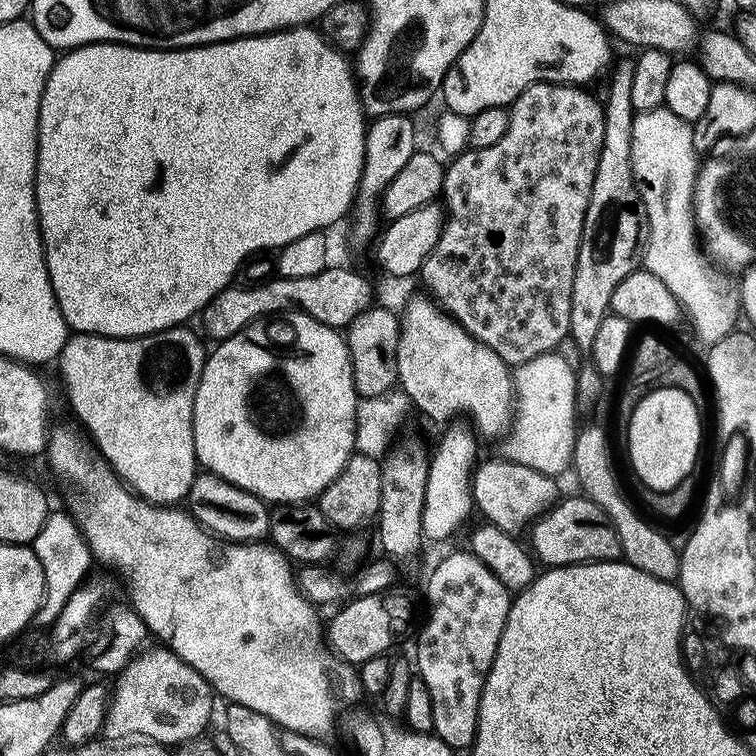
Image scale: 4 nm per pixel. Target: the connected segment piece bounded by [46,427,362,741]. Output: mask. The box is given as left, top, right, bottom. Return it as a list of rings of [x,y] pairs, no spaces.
[[[53,427],[51,429],[46,449],[48,464],[76,491],[72,496],[72,509],[70,509],[70,512],[76,524],[80,527],[80,532],[88,544],[91,555],[97,561],[100,559],[102,563],[109,564],[110,567],[118,570],[124,576],[125,582],[128,583],[129,598],[127,597],[127,599],[135,612],[144,620],[145,626],[147,626],[151,635],[156,640],[157,638],[160,639],[157,641],[163,647],[169,648],[174,654],[178,654],[182,658],[182,662],[186,662],[191,668],[198,670],[198,674],[202,674],[202,678],[210,685],[213,693],[217,697],[225,696],[225,701],[228,704],[237,704],[238,706],[246,706],[250,710],[258,710],[258,714],[270,718],[277,729],[286,732],[297,732],[315,740],[327,741],[329,739],[328,735],[335,728],[338,728],[336,711],[339,710],[340,703],[352,704],[359,696],[362,696],[360,677],[353,665],[345,664],[339,656],[333,654],[327,647],[322,646],[322,620],[320,624],[319,618],[316,617],[317,605],[307,600],[296,588],[294,568],[288,557],[268,542],[235,544],[232,540],[221,540],[213,532],[205,530],[193,518],[191,511],[180,506],[152,504],[149,500],[142,499],[141,496],[136,495],[131,488],[122,483],[115,470],[104,461],[104,457],[96,451],[95,447],[89,446],[85,437],[79,431],[77,432],[72,428]]]

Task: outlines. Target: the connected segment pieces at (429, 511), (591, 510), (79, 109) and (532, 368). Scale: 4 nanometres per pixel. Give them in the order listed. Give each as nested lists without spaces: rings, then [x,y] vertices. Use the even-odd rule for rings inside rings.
[[[451,425],[429,457],[425,505],[422,508],[423,537],[438,542],[448,539],[473,513],[471,476],[478,458],[475,433],[469,427]]]
[[[565,495],[557,499],[556,503],[531,525],[527,533],[527,543],[533,557],[548,568],[565,568],[568,564],[590,564],[597,560],[620,560],[618,534],[608,515],[587,496],[575,495]]]
[[[301,26],[301,27],[298,27],[298,28],[286,28],[286,29],[284,29],[284,31],[282,31],[282,32],[268,32],[268,33],[266,33],[266,34],[265,34],[265,36],[245,36],[245,37],[243,37],[243,38],[241,38],[241,39],[239,39],[239,40],[221,40],[221,41],[220,41],[220,43],[219,43],[219,44],[201,44],[201,45],[199,45],[199,46],[197,46],[197,47],[195,47],[195,48],[174,48],[174,49],[171,49],[171,50],[165,50],[165,49],[163,49],[163,48],[133,48],[133,47],[132,47],[132,45],[130,45],[130,44],[110,44],[110,43],[107,43],[107,42],[105,42],[105,43],[102,43],[102,44],[81,44],[81,45],[80,45],[80,47],[78,47],[78,48],[73,48],[73,49],[71,49],[71,50],[68,50],[68,51],[65,51],[65,52],[64,52],[64,53],[63,53],[63,55],[61,55],[61,56],[60,56],[60,57],[59,57],[59,59],[57,59],[57,61],[56,61],[56,65],[55,65],[55,66],[53,66],[53,67],[52,67],[52,69],[51,69],[51,70],[50,70],[50,74],[49,74],[49,75],[48,75],[48,80],[47,80],[47,81],[46,81],[46,83],[44,83],[44,93],[43,93],[43,94],[42,94],[42,102],[41,102],[41,103],[40,103],[40,117],[39,117],[39,118],[38,118],[38,134],[37,134],[37,135],[36,135],[36,213],[37,213],[37,214],[38,214],[38,218],[39,218],[39,219],[40,219],[40,237],[41,237],[41,238],[42,238],[42,242],[43,242],[43,243],[44,243],[44,261],[45,261],[45,262],[46,262],[46,266],[47,266],[47,267],[48,267],[48,277],[49,277],[49,278],[50,278],[50,286],[51,286],[51,287],[52,287],[52,289],[53,289],[53,290],[54,290],[54,298],[55,298],[55,299],[56,299],[56,301],[57,301],[57,302],[58,302],[58,306],[59,306],[59,307],[60,307],[60,309],[61,309],[61,310],[62,310],[62,318],[66,318],[66,322],[67,322],[67,323],[68,323],[68,326],[69,326],[69,329],[71,329],[71,331],[72,331],[72,332],[73,332],[73,333],[78,333],[78,332],[94,332],[94,333],[96,333],[96,335],[98,335],[98,336],[149,336],[149,335],[150,335],[150,334],[154,334],[154,333],[155,333],[155,332],[161,332],[161,331],[162,331],[162,330],[166,330],[166,329],[167,329],[167,328],[179,328],[179,327],[181,327],[181,326],[184,326],[184,325],[187,325],[187,324],[188,324],[188,323],[189,323],[189,321],[188,321],[188,319],[190,319],[190,318],[191,318],[191,316],[192,316],[192,315],[194,315],[194,314],[195,314],[195,312],[196,312],[196,315],[197,315],[197,314],[200,314],[200,313],[203,313],[203,310],[204,310],[204,307],[206,307],[206,305],[207,305],[207,304],[208,304],[208,303],[210,303],[210,302],[211,302],[211,300],[212,300],[212,299],[213,299],[213,298],[214,298],[214,297],[215,297],[215,296],[217,296],[217,295],[218,295],[218,294],[219,294],[219,293],[220,293],[220,292],[221,292],[221,291],[222,291],[222,289],[224,289],[224,288],[227,288],[227,287],[229,287],[229,285],[231,285],[231,284],[232,284],[232,283],[233,283],[233,281],[235,281],[235,280],[232,280],[232,279],[234,279],[234,278],[235,278],[235,276],[236,276],[236,271],[238,271],[238,270],[239,270],[239,268],[240,268],[240,263],[242,263],[242,262],[243,262],[243,260],[244,260],[244,259],[246,259],[246,258],[247,258],[247,256],[248,256],[248,255],[250,255],[250,254],[251,254],[251,252],[260,252],[260,251],[262,251],[262,250],[263,250],[263,248],[273,248],[273,250],[279,250],[279,249],[281,249],[281,248],[283,248],[283,247],[284,247],[284,245],[285,245],[285,244],[289,244],[289,243],[290,243],[290,242],[294,242],[294,238],[302,238],[302,234],[310,234],[310,233],[311,233],[311,232],[319,232],[319,231],[321,231],[321,230],[328,230],[328,227],[330,227],[330,226],[331,226],[331,224],[336,224],[336,223],[338,223],[338,222],[339,222],[339,220],[340,220],[340,219],[342,219],[342,218],[343,218],[343,216],[344,216],[344,219],[345,219],[345,217],[347,217],[347,216],[348,216],[348,215],[349,215],[349,212],[350,212],[350,209],[351,209],[351,208],[352,208],[352,207],[353,207],[353,204],[354,204],[354,201],[355,201],[355,198],[356,198],[356,190],[357,190],[357,188],[358,188],[358,186],[359,186],[359,185],[360,185],[360,175],[361,175],[361,174],[362,174],[362,166],[363,166],[363,165],[364,165],[364,133],[365,133],[365,131],[366,131],[366,113],[365,113],[365,110],[364,110],[364,108],[363,108],[363,107],[362,107],[362,106],[361,106],[361,105],[360,105],[360,90],[359,90],[359,87],[358,87],[358,85],[357,85],[357,82],[356,82],[356,77],[355,77],[355,75],[354,75],[354,68],[353,68],[353,65],[352,65],[352,64],[351,64],[351,63],[350,63],[350,60],[349,60],[349,57],[348,57],[348,56],[347,56],[347,55],[345,55],[345,53],[342,53],[342,52],[339,52],[339,50],[338,50],[338,49],[337,49],[337,48],[336,48],[336,47],[335,47],[335,46],[333,46],[333,45],[332,45],[332,43],[331,43],[331,42],[330,42],[330,41],[329,41],[329,40],[328,40],[328,39],[327,39],[327,38],[326,38],[326,37],[325,37],[325,36],[324,36],[324,35],[323,35],[323,34],[321,34],[321,32],[319,32],[319,30],[317,30],[317,29],[316,29],[316,28],[315,28],[315,27],[312,27],[312,26]]]
[[[547,352],[532,358],[515,367],[513,371],[514,415],[512,426],[503,439],[501,457],[518,462],[530,469],[538,470],[548,476],[561,475],[561,471],[569,467],[572,461],[573,444],[578,431],[578,411],[576,406],[576,373],[575,367],[560,352]]]

